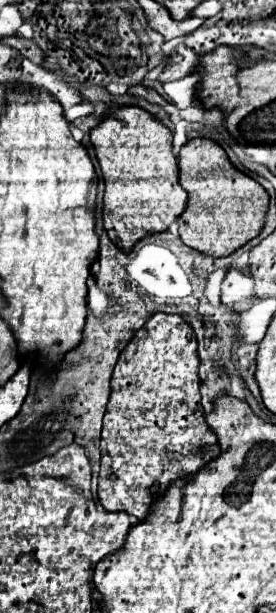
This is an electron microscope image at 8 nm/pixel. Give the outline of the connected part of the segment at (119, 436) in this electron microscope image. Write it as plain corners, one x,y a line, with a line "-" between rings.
153,314
147,324
137,330
133,340
125,346
111,380
111,398
103,418
101,434
101,474
99,474
99,502
107,512
127,512
139,522
147,518
149,506
177,478
197,474
209,458
217,458
217,436
205,422
201,406
197,340
191,326
177,314

